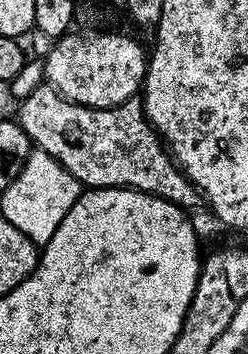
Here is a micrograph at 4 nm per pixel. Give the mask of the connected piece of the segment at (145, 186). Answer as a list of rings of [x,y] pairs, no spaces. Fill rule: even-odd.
[[[41,84],[21,100],[18,121],[33,147],[45,150],[50,157],[58,160],[58,164],[66,168],[70,176],[79,180],[81,187],[141,190],[143,194],[157,194],[159,198],[165,198],[181,208],[194,205],[196,198],[198,202],[196,185],[180,169],[160,135],[148,123],[143,101],[139,97],[126,100],[114,108],[90,108],[64,98],[50,85]]]

